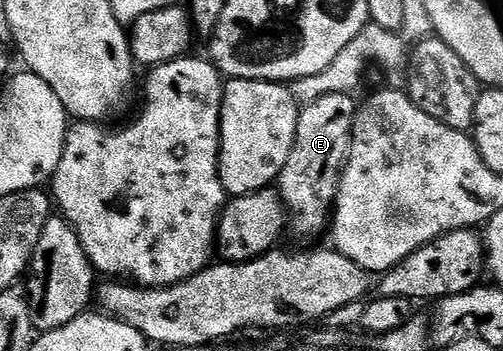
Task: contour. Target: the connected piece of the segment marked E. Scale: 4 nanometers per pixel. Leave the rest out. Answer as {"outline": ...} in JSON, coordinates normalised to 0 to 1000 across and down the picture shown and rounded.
{"outline":[[[696,262],[638,271],[596,308],[583,430],[575,430],[575,453],[557,487],[551,519],[555,567],[575,610],[577,661],[586,661],[594,675],[634,675],[652,661],[674,496],[682,490],[682,467],[690,462],[690,436],[698,425],[698,350],[710,319],[710,288],[702,279]]]}

